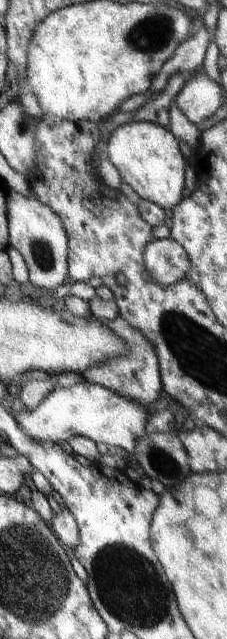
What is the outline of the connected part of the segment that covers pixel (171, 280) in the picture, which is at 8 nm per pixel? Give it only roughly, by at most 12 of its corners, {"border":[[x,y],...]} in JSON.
{"border":[[172,239],[144,246],[144,268],[158,286],[184,280],[190,262]]}

